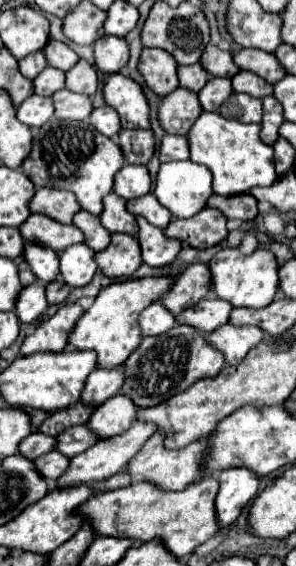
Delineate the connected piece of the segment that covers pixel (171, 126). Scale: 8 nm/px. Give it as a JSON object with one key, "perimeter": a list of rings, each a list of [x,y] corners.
{"perimeter":[[[176,89],[160,99],[158,123],[166,133],[186,135],[200,113],[202,107],[198,103],[196,93],[186,89]]]}

